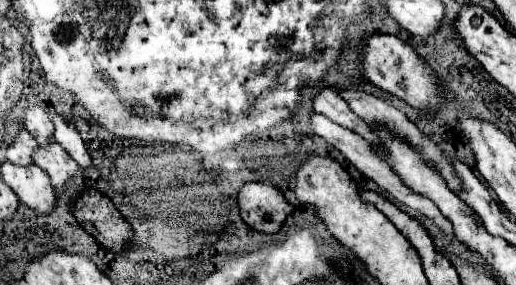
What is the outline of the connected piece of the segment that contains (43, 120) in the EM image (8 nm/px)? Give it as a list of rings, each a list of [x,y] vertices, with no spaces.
[[[40,106],[26,108],[22,124],[34,136],[34,140],[38,144],[48,144],[50,142],[50,138],[52,138],[52,120]]]

